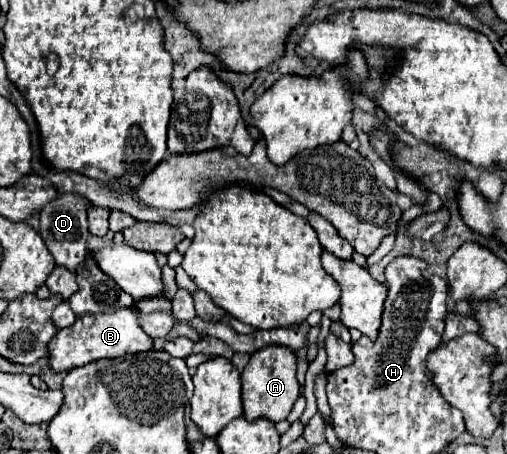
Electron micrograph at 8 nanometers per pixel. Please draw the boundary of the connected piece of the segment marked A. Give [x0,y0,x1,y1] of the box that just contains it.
[242,347,300,423]

